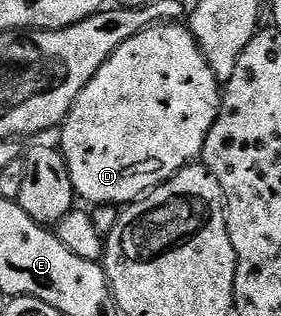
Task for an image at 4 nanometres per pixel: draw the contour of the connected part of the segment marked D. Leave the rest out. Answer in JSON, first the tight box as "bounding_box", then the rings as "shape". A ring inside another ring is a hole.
{"bounding_box":[60,24,220,207],"shape":[[[159,24],[149,26],[147,30],[141,30],[132,40],[124,40],[116,52],[112,52],[110,59],[100,67],[96,76],[88,80],[88,84],[76,96],[68,116],[62,121],[60,133],[62,133],[62,143],[60,149],[64,160],[68,164],[68,176],[72,176],[72,188],[79,199],[82,198],[91,207],[96,206],[116,206],[125,207],[127,204],[141,198],[142,195],[154,190],[161,182],[167,182],[176,172],[180,172],[185,166],[191,165],[195,160],[201,159],[204,140],[212,128],[212,124],[218,115],[220,105],[220,83],[218,77],[208,68],[208,60],[204,60],[198,42],[190,33],[189,29],[182,24]]]}

